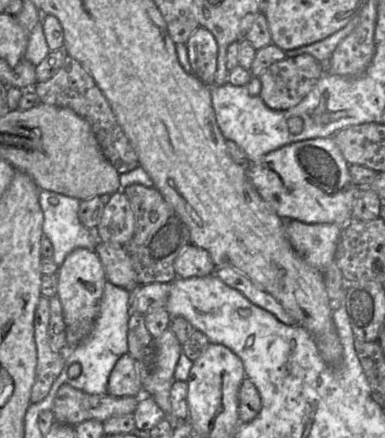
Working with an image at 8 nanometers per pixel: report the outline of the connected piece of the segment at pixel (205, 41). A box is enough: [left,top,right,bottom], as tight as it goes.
[186,27,218,86]

